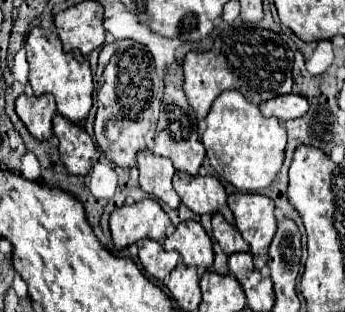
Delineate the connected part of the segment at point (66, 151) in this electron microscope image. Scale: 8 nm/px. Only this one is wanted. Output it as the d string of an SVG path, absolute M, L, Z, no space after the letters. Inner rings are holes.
M59 113L53 119L53 131L59 139L59 153L67 171L73 175L87 175L99 159L99 151L89 133Z

